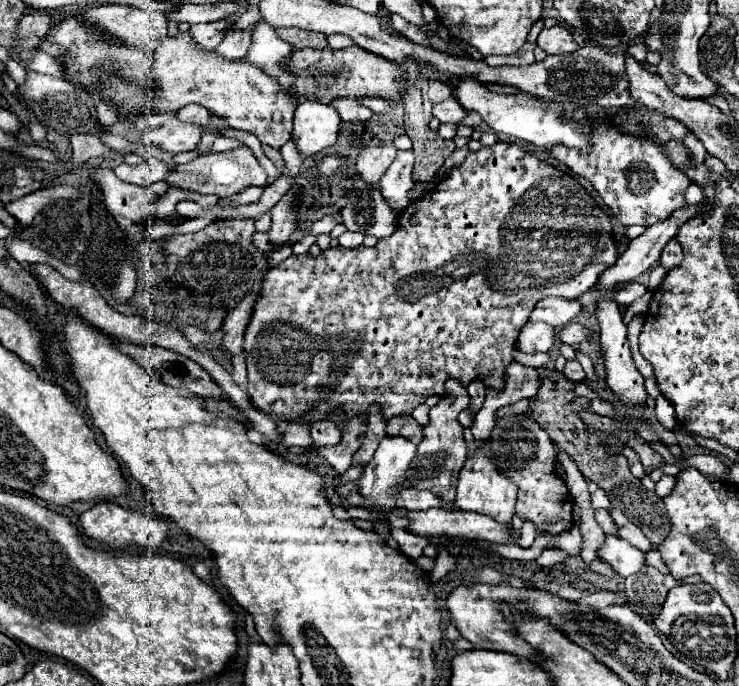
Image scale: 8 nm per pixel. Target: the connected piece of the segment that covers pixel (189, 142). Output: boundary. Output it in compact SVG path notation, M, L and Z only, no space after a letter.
M176 113L162 115L162 119L164 123L148 131L142 137L142 143L154 143L170 153L180 153L180 151L192 151L200 143L206 131L214 135L222 135L222 127L214 125L214 117L208 119L208 127L196 123L184 123L176 117Z

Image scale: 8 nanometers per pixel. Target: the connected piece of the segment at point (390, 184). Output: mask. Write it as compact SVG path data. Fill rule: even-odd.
M412 149L398 151L396 159L386 169L386 173L380 181L382 195L392 209L402 211L408 205L408 191L414 185L412 183L412 165L414 165L414 151Z

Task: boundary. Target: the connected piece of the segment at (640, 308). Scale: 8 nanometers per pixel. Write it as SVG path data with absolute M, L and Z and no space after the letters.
M644 296L638 299L634 305L630 305L630 309L626 309L626 313L624 313L624 323L628 323L636 313L646 313L648 311L650 303L652 301L651 296Z

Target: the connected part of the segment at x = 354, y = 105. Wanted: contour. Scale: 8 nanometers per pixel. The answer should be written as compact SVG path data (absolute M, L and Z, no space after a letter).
M336 99L332 101L332 105L336 107L336 111L340 111L342 121L370 121L370 117L374 115L368 107L362 107L362 103L358 99Z

